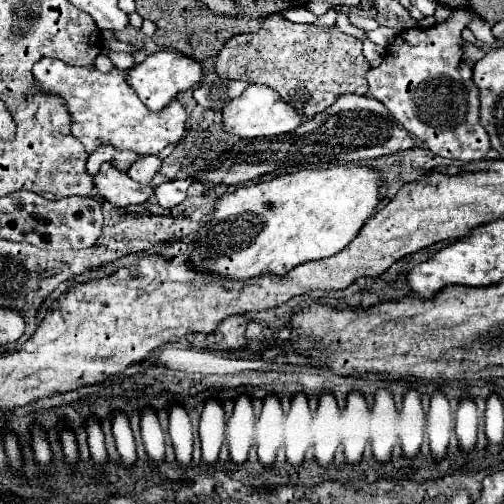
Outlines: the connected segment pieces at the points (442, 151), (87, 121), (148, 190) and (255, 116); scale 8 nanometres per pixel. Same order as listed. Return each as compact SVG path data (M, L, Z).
M465 9L453 11L445 23L433 25L429 29L407 29L401 31L393 45L389 47L383 63L375 69L369 69L367 73L367 83L369 83L369 93L377 101L381 101L391 115L417 139L421 139L427 149L431 149L439 157L447 159L459 159L459 161L477 161L485 159L487 151L491 149L489 137L485 129L479 123L479 89L471 81L463 81L457 67L463 57L463 39L461 39L461 29L467 27L469 19L473 17L473 11L465 13Z
M41 59L33 65L33 79L35 79L37 89L47 95L57 95L57 97L65 99L67 111L71 115L71 135L83 143L87 153L95 153L101 145L111 145L117 151L133 151L137 155L157 155L163 147L181 141L183 133L185 133L185 121L187 121L185 107L177 99L173 99L161 113L149 113L149 109L145 109L145 105L141 105L141 99L137 97L137 93L133 93L133 89L129 89L129 85L125 81L125 73L127 71L113 69L111 73L105 75L97 69L71 67L57 59Z
M111 163L101 165L99 173L93 177L93 187L105 201L121 209L129 205L141 205L153 195L153 185L133 183L127 173L117 171Z
M249 85L241 97L229 101L223 109L223 131L237 135L241 139L255 139L255 137L269 137L269 135L281 135L291 133L297 129L297 125L303 123L303 117L299 109L287 105L265 85Z

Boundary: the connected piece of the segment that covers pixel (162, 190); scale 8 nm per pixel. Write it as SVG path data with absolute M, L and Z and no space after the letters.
M175 179L155 187L155 197L161 207L175 207L187 197L187 189L191 187L193 179Z

